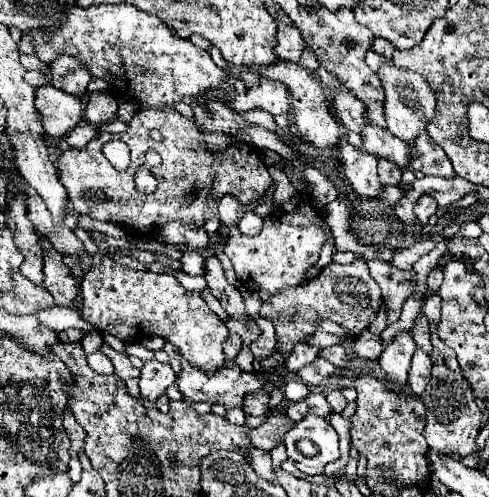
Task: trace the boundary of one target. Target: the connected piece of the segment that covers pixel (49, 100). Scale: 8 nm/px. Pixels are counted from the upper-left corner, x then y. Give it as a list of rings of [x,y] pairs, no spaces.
[[[41,86],[35,90],[35,108],[41,116],[45,134],[51,138],[69,134],[71,128],[79,124],[83,112],[83,104],[79,98],[53,86]]]

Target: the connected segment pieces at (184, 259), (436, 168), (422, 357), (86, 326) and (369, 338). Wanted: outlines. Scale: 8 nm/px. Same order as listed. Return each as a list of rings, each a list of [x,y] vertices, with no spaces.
[[[181,248],[181,264],[183,264],[183,270],[191,276],[203,276],[203,256],[195,250],[189,250],[189,248]]]
[[[423,132],[415,142],[409,144],[409,170],[421,170],[423,174],[433,174],[433,176],[455,176],[455,170],[451,166],[451,160],[447,154],[443,154],[443,148],[431,142],[429,134]]]
[[[417,348],[411,360],[411,368],[409,368],[409,386],[415,396],[423,394],[429,374],[431,374],[431,358],[423,350]]]
[[[53,306],[53,308],[41,310],[37,314],[37,318],[39,318],[39,322],[43,322],[43,326],[47,326],[49,330],[55,330],[55,332],[63,332],[63,330],[69,330],[69,328],[77,328],[85,334],[97,332],[95,326],[91,326],[87,320],[83,320],[75,308]]]
[[[363,330],[359,336],[353,336],[351,342],[351,352],[357,358],[365,358],[365,360],[377,360],[381,354],[383,346],[381,346],[381,338],[375,338],[369,330]]]

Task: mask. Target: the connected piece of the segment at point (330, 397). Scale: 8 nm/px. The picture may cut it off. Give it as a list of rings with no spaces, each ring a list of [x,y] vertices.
[[[339,390],[329,392],[329,394],[327,394],[327,402],[331,404],[331,410],[333,410],[335,414],[341,414],[343,408],[347,406],[347,400],[345,400],[345,396],[343,396]]]

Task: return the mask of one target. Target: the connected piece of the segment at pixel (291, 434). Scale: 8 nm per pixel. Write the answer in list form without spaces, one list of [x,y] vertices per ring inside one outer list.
[[[307,416],[295,422],[283,436],[283,442],[287,456],[308,475],[322,474],[329,462],[339,458],[337,432],[319,416]]]

